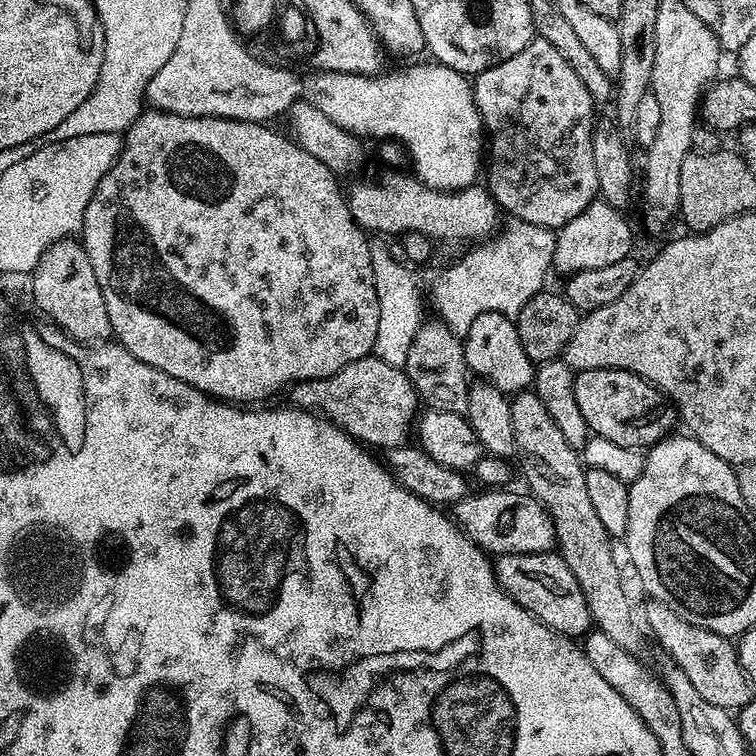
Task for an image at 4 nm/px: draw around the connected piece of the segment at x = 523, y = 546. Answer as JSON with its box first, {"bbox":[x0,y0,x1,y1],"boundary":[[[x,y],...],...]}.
{"bbox":[454,490,556,557],"boundary":[[[478,490],[454,506],[454,519],[477,546],[493,557],[510,554],[551,552],[556,548],[556,531],[548,511],[531,495],[508,490]]]}

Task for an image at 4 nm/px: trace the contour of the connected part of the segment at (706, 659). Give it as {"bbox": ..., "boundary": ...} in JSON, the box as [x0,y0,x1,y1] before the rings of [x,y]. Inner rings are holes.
{"bbox":[643,599,754,710],"boundary":[[[649,599],[647,603],[648,605],[644,608],[645,621],[643,620],[646,628],[646,623],[648,623],[648,628],[652,631],[657,642],[668,651],[669,658],[673,660],[671,663],[680,668],[683,674],[686,674],[686,677],[690,678],[691,685],[702,694],[703,698],[706,698],[707,702],[724,709],[739,710],[746,706],[746,702],[753,700],[754,686],[746,678],[746,674],[738,662],[736,645],[729,637],[714,634],[714,630],[706,630],[702,626],[694,626],[690,622],[686,622],[686,618],[674,614],[674,610],[670,610],[670,606],[666,606],[662,602]]]}

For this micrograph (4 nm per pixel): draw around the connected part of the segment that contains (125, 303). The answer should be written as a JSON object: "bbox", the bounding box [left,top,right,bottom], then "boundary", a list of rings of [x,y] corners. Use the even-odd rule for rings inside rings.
{"bbox":[82,110,378,406],"boundary":[[[159,110],[141,111],[140,117],[130,125],[127,132],[122,136],[122,147],[114,166],[98,182],[90,202],[86,206],[84,215],[84,226],[82,229],[82,243],[86,254],[90,258],[90,266],[94,266],[94,275],[98,278],[98,286],[102,286],[102,298],[106,298],[106,314],[110,314],[110,326],[112,336],[119,344],[134,358],[146,362],[146,366],[154,366],[154,370],[162,370],[170,374],[170,378],[178,378],[190,386],[194,386],[199,392],[205,392],[207,396],[225,402],[235,402],[240,406],[252,406],[257,402],[264,402],[267,396],[272,396],[275,392],[287,389],[289,386],[300,383],[306,379],[326,378],[328,375],[337,374],[344,366],[350,362],[356,362],[363,356],[373,355],[374,338],[378,338],[378,290],[374,290],[374,266],[370,266],[370,240],[363,228],[354,222],[350,214],[350,206],[345,189],[340,189],[337,173],[331,172],[314,154],[306,154],[302,146],[298,146],[296,141],[284,136],[280,132],[275,132],[272,126],[267,123],[255,124],[245,120],[231,120],[230,118],[218,118],[217,116],[183,116],[182,114],[170,114]]]}

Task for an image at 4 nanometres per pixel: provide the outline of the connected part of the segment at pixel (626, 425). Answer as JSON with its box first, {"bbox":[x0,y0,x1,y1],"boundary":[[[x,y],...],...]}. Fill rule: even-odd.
{"bbox":[574,368,666,450],"boundary":[[[599,368],[576,372],[574,399],[578,402],[582,418],[586,420],[589,433],[610,438],[610,442],[618,442],[618,446],[647,450],[659,440],[663,440],[666,435],[666,429],[662,425],[648,424],[660,412],[660,389],[630,370]]]}

